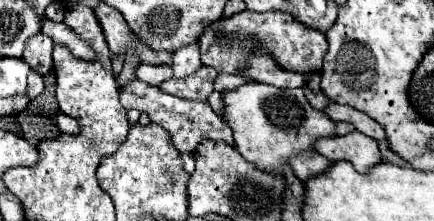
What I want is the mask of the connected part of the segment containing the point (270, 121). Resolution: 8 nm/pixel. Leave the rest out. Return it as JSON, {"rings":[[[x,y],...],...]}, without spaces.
{"rings":[[[248,81],[232,91],[224,91],[222,105],[222,119],[234,131],[234,145],[238,153],[264,171],[274,169],[280,173],[290,155],[312,149],[316,139],[336,135],[334,121],[308,103],[302,87],[278,89],[274,85]]]}

